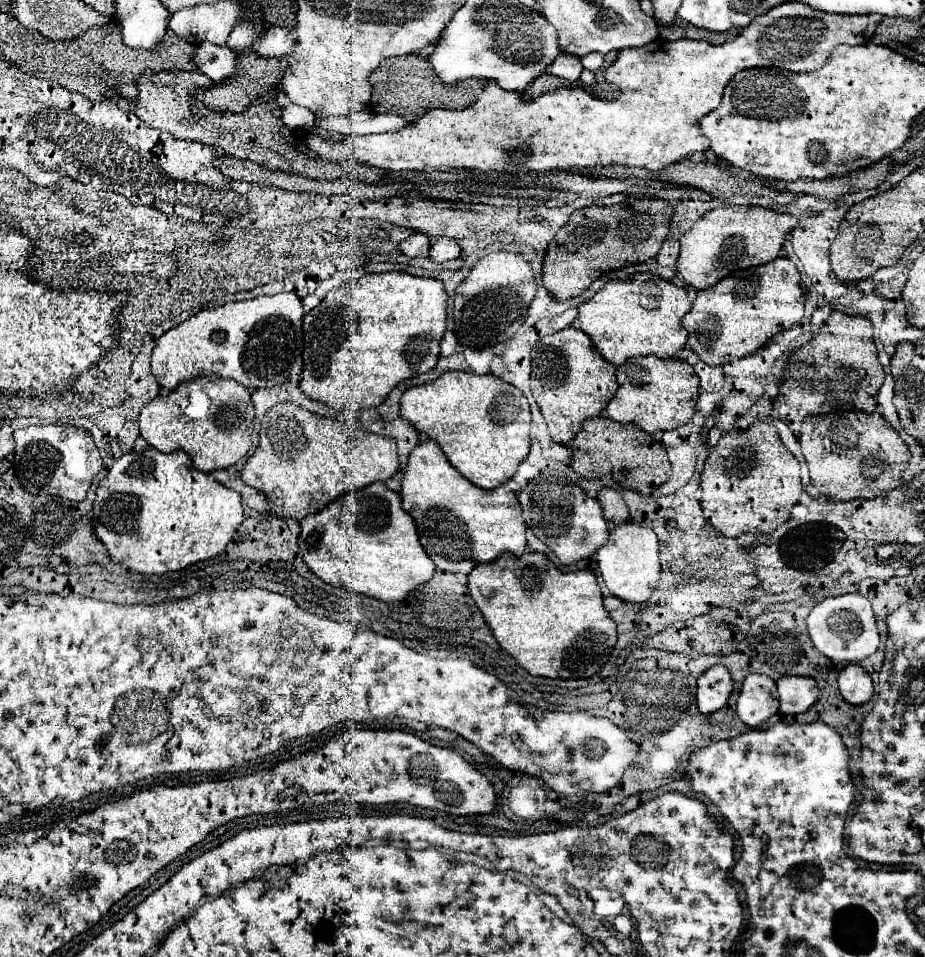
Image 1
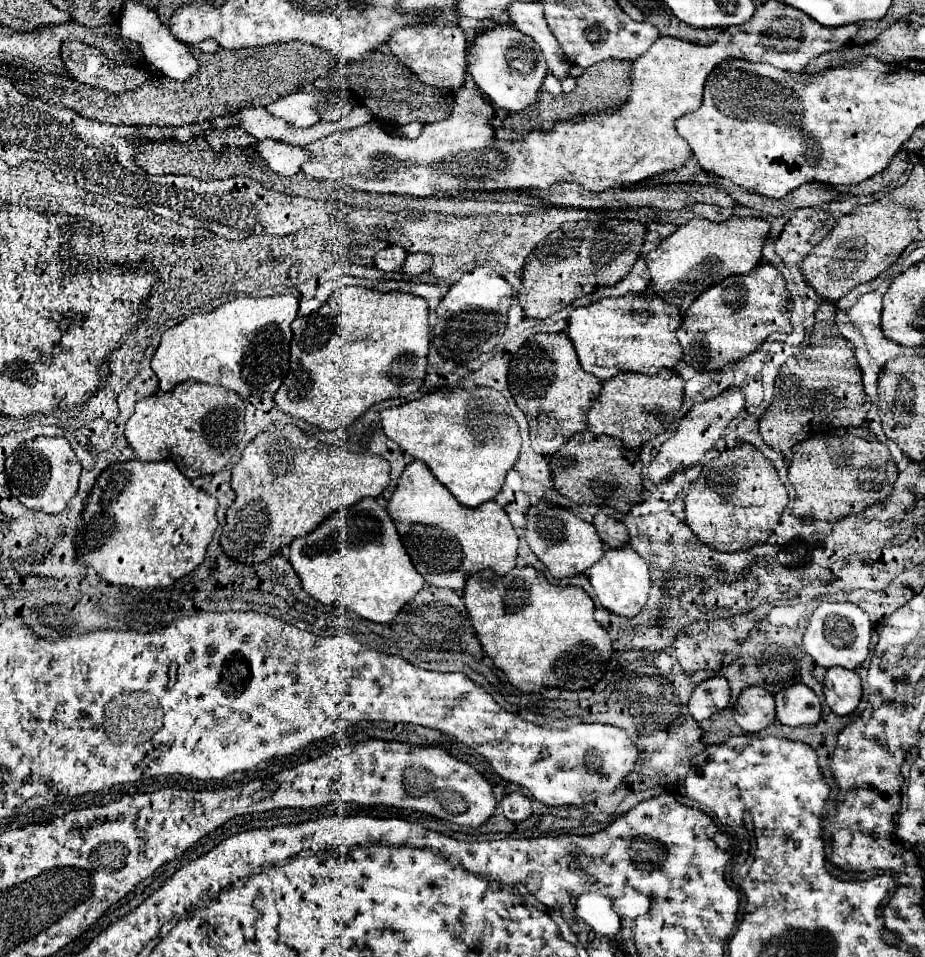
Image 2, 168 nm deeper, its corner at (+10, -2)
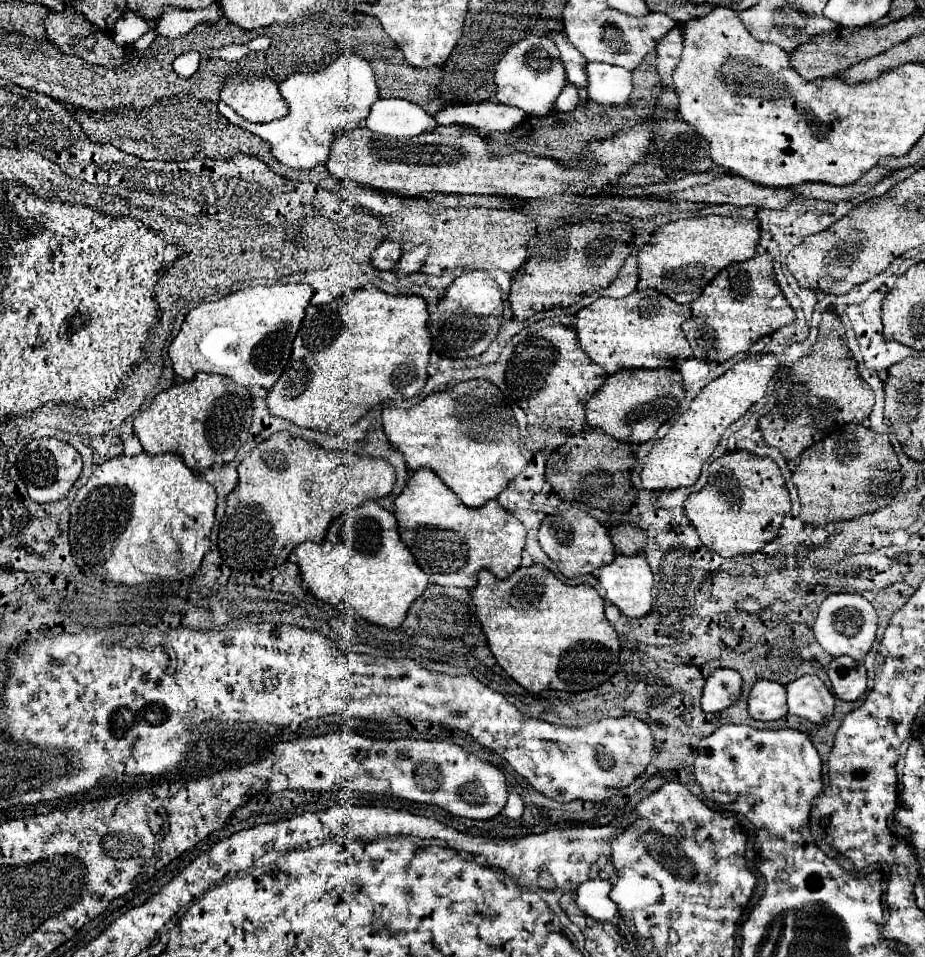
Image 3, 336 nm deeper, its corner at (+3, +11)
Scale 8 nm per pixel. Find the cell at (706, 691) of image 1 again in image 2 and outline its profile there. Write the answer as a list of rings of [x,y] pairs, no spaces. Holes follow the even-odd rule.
[[[713,676],[695,686],[689,698],[689,714],[701,722],[729,704],[729,684],[725,676]]]

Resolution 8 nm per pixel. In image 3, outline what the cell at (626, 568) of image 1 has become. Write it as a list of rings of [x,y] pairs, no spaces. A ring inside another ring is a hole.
[[[616,555],[616,559],[610,565],[604,565],[598,569],[596,573],[602,589],[606,591],[606,597],[612,605],[616,605],[620,609],[622,615],[630,617],[630,619],[638,619],[650,613],[652,607],[652,571],[644,559],[644,555],[634,555],[634,557],[626,557],[626,555]]]

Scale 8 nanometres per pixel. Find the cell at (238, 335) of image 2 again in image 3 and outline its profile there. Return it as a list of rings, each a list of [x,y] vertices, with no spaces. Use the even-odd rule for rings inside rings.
[[[272,285],[272,287],[244,287],[236,293],[230,293],[226,299],[218,299],[214,303],[202,303],[196,309],[192,309],[186,315],[186,321],[172,341],[168,355],[172,359],[174,373],[186,381],[190,381],[196,373],[218,373],[226,375],[238,385],[244,387],[264,387],[270,389],[276,379],[282,375],[290,353],[292,353],[292,341],[300,329],[300,323],[304,319],[304,311],[310,305],[310,299],[314,295],[314,289],[310,285]]]

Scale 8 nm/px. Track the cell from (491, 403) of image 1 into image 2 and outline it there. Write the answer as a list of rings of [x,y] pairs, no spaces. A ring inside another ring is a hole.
[[[477,386],[471,390],[437,388],[433,392],[427,392],[419,400],[411,400],[383,410],[381,424],[385,434],[393,438],[403,448],[403,452],[407,452],[411,458],[423,460],[429,466],[429,470],[435,474],[435,478],[441,480],[463,506],[469,508],[475,508],[497,496],[497,492],[503,486],[505,474],[515,466],[521,448],[519,426],[511,416],[509,402],[501,392],[487,386]]]

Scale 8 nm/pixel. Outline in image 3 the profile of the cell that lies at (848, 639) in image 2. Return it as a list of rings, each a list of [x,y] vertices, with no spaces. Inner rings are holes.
[[[836,593],[830,595],[818,611],[818,619],[814,623],[814,635],[816,641],[834,657],[840,655],[848,655],[856,661],[862,661],[866,657],[866,653],[870,651],[874,639],[876,639],[876,611],[874,607],[862,597],[862,595],[854,595],[854,593]]]

